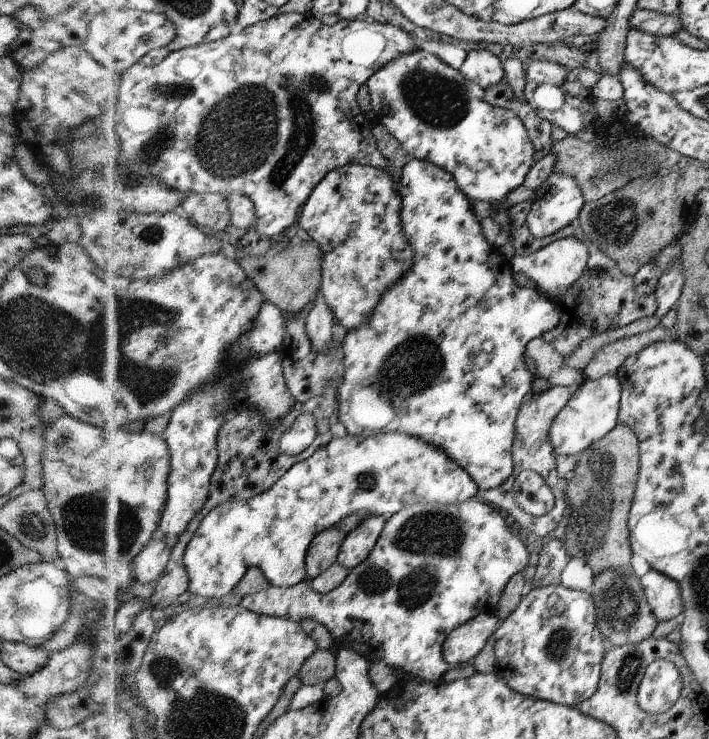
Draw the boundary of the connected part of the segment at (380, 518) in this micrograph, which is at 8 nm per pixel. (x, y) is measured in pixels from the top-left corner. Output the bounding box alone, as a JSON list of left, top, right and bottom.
[339,515,387,570]

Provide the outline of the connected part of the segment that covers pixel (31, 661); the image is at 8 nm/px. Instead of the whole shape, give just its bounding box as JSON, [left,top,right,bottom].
[2,641,51,677]

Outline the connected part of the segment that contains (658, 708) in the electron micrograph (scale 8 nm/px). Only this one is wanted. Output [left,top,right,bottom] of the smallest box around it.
[637,661,681,715]

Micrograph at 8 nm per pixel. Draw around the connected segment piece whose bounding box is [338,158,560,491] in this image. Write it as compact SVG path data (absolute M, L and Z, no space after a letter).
M409 158L409 161L402 168L398 189L403 200L401 225L409 239L410 246L415 250L415 259L411 269L406 272L401 282L395 283L393 287L390 287L385 292L381 305L374 309L369 320L359 329L348 331L345 348L343 349L346 357L345 378L340 386L338 396L341 422L346 426L349 434L360 435L360 412L368 414L366 406L370 406L366 402L376 402L376 404L384 402L386 410L382 406L382 414L392 412L394 418L382 430L416 435L431 445L442 447L450 458L453 458L457 463L461 463L469 471L480 490L495 489L513 478L513 441L516 439L517 414L520 412L526 396L531 392L532 378L535 378L528 372L525 363L525 352L530 341L534 338L540 338L544 333L559 324L560 314L556 303L540 294L536 288L520 288L520 285L512 280L513 268L511 261L499 254L498 249L485 237L481 227L482 221L476 218L476 213L472 209L472 201L461 191L461 187L457 185L453 174L450 174L449 171L444 170L442 167L437 167L430 161Z

